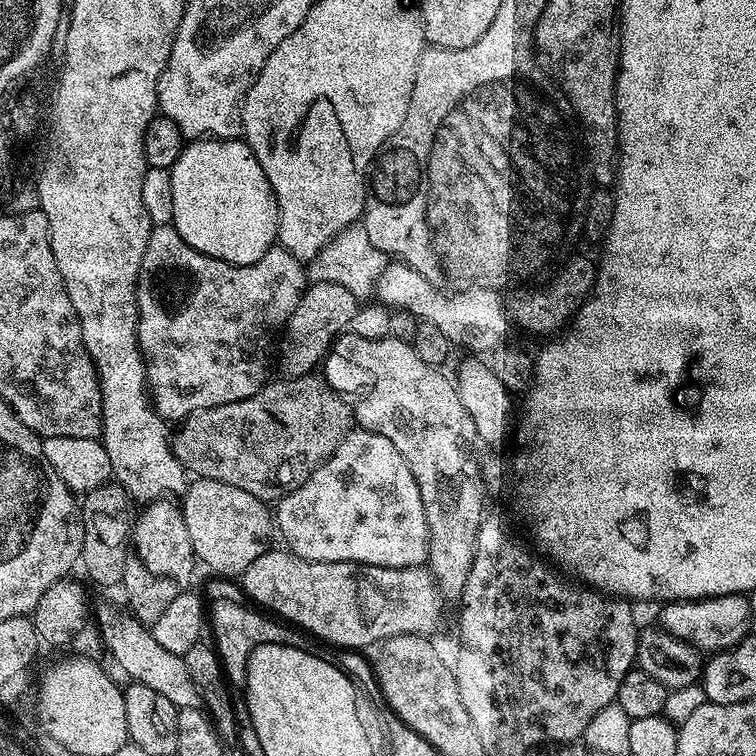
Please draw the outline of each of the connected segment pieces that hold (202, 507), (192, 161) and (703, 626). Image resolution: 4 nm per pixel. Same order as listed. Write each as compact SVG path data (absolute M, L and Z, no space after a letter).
M193 479L182 493L182 507L193 557L220 576L239 577L254 558L269 551L272 536L274 540L273 509L265 501L254 498L254 494L238 490L238 486Z
M201 138L185 143L178 162L174 162L170 171L174 186L174 214L171 225L178 230L185 242L194 246L194 250L222 262L250 266L258 262L262 254L266 254L266 250L270 250L277 243L280 235L278 202L272 195L272 187L266 174L262 174L258 158L254 158L250 146L243 139Z
M712 596L708 600L690 600L687 602L668 602L660 612L659 631L668 632L674 638L692 645L704 654L715 654L733 648L749 635L748 628L754 620L750 610L748 596Z

